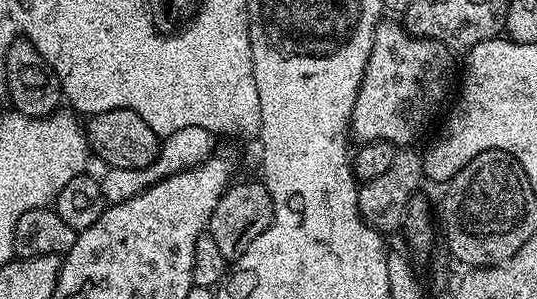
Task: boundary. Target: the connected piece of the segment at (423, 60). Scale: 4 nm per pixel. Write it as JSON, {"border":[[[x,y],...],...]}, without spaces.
{"border":[[[380,21],[375,28],[373,48],[353,108],[350,133],[360,143],[385,140],[396,148],[407,148],[430,128],[435,117],[440,117],[439,109],[451,82],[453,51],[436,39],[416,38],[398,21],[387,21]]]}

